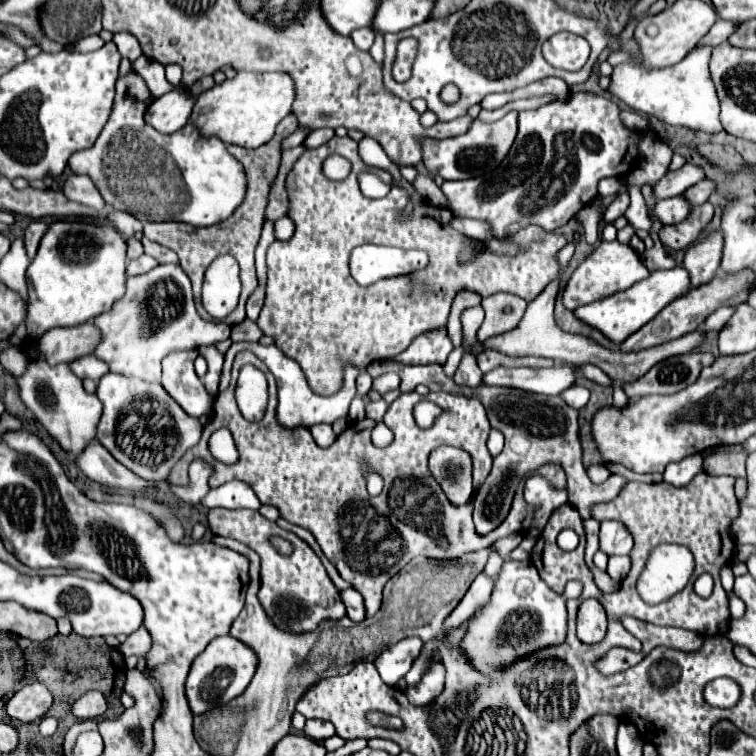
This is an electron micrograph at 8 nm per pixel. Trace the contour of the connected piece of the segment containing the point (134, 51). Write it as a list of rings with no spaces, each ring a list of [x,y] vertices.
[[[128,32],[114,34],[114,44],[118,46],[118,52],[122,54],[122,58],[136,60],[138,56],[143,54],[139,42],[136,42],[136,36],[132,36]]]

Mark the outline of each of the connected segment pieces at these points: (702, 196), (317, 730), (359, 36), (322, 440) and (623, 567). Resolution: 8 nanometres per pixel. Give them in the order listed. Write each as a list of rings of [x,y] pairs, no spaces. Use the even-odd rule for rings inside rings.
[[[702,180],[696,186],[690,186],[682,196],[688,198],[690,204],[702,204],[708,200],[708,196],[714,192],[714,182],[710,180]]]
[[[308,720],[304,726],[304,734],[316,742],[322,742],[322,740],[334,736],[336,732],[334,732],[334,726],[326,720]]]
[[[358,28],[350,36],[352,36],[356,48],[362,50],[362,52],[368,52],[370,46],[372,46],[372,42],[374,42],[374,32],[370,28]]]
[[[316,424],[316,426],[310,428],[310,432],[312,432],[314,440],[316,440],[320,446],[324,446],[324,448],[330,446],[330,444],[336,440],[336,434],[334,434],[334,430],[332,430],[330,424]]]
[[[612,556],[608,562],[608,574],[612,580],[622,582],[630,570],[630,558],[628,556]]]

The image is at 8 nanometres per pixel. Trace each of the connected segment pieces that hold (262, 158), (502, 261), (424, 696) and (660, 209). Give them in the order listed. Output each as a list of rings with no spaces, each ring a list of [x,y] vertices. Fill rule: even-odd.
[[[288,114],[288,118],[284,118],[280,122],[280,126],[276,128],[276,134],[272,136],[272,142],[266,142],[264,146],[260,146],[256,150],[248,150],[248,148],[240,148],[240,146],[228,146],[228,152],[242,162],[242,166],[246,170],[246,178],[248,178],[246,198],[244,198],[244,202],[236,208],[236,212],[230,218],[222,220],[220,224],[206,226],[204,230],[202,228],[194,228],[192,224],[180,224],[180,222],[146,222],[146,226],[144,226],[146,238],[150,238],[150,240],[154,240],[154,242],[158,242],[162,246],[168,246],[168,248],[172,248],[178,254],[180,266],[192,278],[196,310],[205,320],[207,320],[207,312],[202,308],[202,302],[200,302],[200,288],[202,288],[208,264],[220,254],[232,254],[238,260],[238,264],[240,264],[240,278],[242,278],[240,302],[238,302],[236,310],[230,316],[226,316],[225,322],[228,324],[239,324],[246,318],[246,298],[254,290],[254,248],[258,244],[260,230],[262,230],[262,224],[264,224],[264,208],[266,208],[266,202],[268,202],[268,186],[276,178],[276,172],[278,172],[278,166],[280,166],[280,154],[282,154],[280,142],[288,134],[292,134],[296,130],[296,126],[298,126],[296,124],[296,116]]]
[[[332,138],[326,146],[306,150],[288,174],[290,206],[286,216],[294,220],[296,232],[290,240],[272,242],[268,248],[268,290],[258,326],[274,338],[278,348],[300,364],[310,388],[322,396],[340,390],[343,366],[347,362],[366,370],[372,362],[404,352],[418,334],[446,326],[454,296],[462,288],[474,290],[482,298],[508,292],[524,300],[534,300],[560,274],[556,252],[566,246],[564,236],[528,226],[514,236],[516,242],[526,244],[520,256],[496,256],[478,244],[472,260],[460,264],[458,252],[464,248],[464,236],[450,228],[448,220],[452,214],[446,208],[422,202],[402,220],[408,204],[406,190],[392,186],[380,200],[366,198],[358,186],[358,174],[362,170],[366,166],[352,138]],[[332,152],[352,162],[348,180],[332,182],[322,174],[322,162]],[[438,216],[442,224],[436,220]],[[362,244],[420,248],[430,254],[430,264],[414,276],[382,279],[364,288],[348,272],[348,254]]]
[[[432,660],[430,670],[424,674],[418,686],[408,688],[406,696],[412,700],[414,706],[428,706],[434,698],[438,698],[444,690],[444,666],[436,660]]]
[[[682,196],[666,198],[666,200],[658,200],[650,214],[662,224],[678,224],[686,220],[686,216],[690,214],[690,204]]]

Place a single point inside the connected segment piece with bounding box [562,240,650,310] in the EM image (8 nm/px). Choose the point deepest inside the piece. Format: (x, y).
(613, 266)

